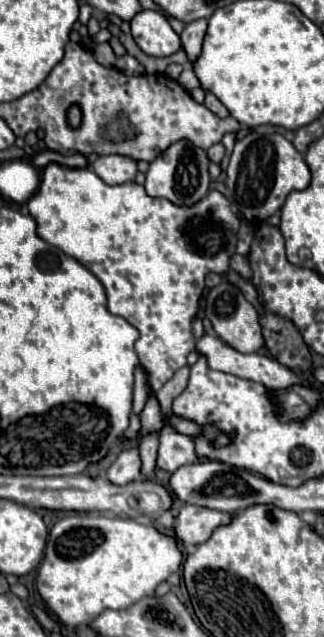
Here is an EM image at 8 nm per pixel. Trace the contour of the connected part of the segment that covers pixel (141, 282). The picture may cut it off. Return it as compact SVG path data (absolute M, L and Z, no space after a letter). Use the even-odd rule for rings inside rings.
M51 163L43 169L41 185L27 201L27 209L37 223L37 235L87 267L107 291L107 309L127 319L139 331L135 351L149 375L153 393L157 393L177 369L187 365L187 355L195 349L191 323L205 289L205 275L211 271L219 275L229 271L229 259L231 253L235 253L239 229L239 219L231 211L229 201L219 191L209 191L197 205L179 207L167 199L149 197L135 181L107 185L87 167L67 169Z

